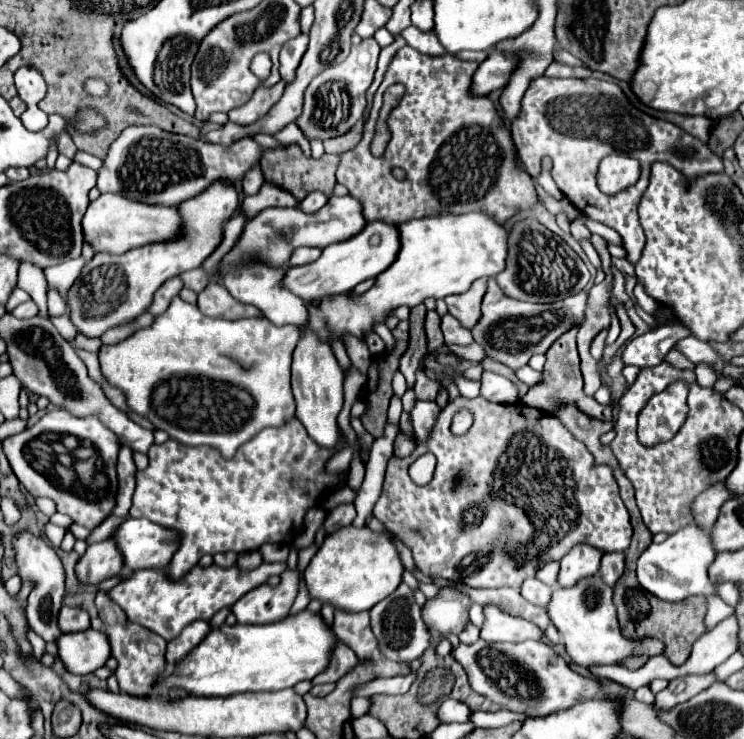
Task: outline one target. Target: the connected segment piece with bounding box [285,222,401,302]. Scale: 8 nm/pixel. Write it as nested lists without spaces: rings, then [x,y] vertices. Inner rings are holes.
[[[369,222],[357,236],[323,248],[321,258],[315,260],[313,264],[287,268],[285,286],[307,302],[313,298],[345,294],[353,290],[359,282],[367,278],[375,278],[377,274],[387,270],[393,264],[393,258],[397,258],[399,248],[401,242],[397,238],[397,226],[387,222]]]

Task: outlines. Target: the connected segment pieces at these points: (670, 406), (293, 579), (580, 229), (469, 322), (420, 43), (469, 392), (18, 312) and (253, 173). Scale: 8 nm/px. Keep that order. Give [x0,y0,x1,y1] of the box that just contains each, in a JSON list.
[[637,380,689,446],[233,568,299,624],[571,218,591,240],[445,278,487,330],[403,26,445,54],[454,376,480,399],[13,300,39,318],[243,166,263,196]]

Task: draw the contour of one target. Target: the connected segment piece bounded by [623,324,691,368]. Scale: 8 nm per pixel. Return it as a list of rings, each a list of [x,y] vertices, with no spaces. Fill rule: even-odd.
[[[685,324],[657,326],[651,332],[627,342],[623,348],[623,362],[639,368],[657,366],[663,362],[665,354],[685,336],[691,336],[691,330]]]

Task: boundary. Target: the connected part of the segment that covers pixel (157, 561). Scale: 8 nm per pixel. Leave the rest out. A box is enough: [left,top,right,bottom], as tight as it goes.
[113,518,181,570]

